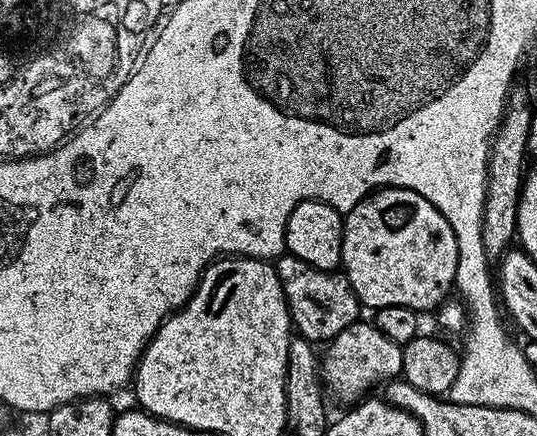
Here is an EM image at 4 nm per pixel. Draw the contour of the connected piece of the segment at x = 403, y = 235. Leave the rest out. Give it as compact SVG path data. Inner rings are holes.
M381 188L355 204L355 208L348 210L344 219L340 269L347 276L362 307L370 306L376 311L391 304L403 304L403 308L433 312L450 297L457 267L457 237L451 224L447 224L431 200L419 196L419 192L414 190Z

